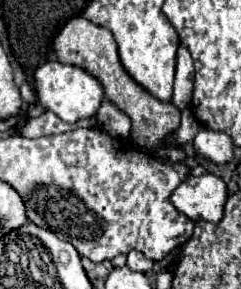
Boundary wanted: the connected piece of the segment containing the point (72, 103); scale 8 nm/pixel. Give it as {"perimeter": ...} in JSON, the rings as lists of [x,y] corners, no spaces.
{"perimeter":[[[46,62],[34,72],[34,88],[40,100],[40,106],[46,110],[54,112],[60,120],[74,124],[82,118],[94,118],[102,100],[104,100],[104,88],[102,84],[88,74],[86,70],[72,66],[72,64],[62,64],[62,62]]]}

